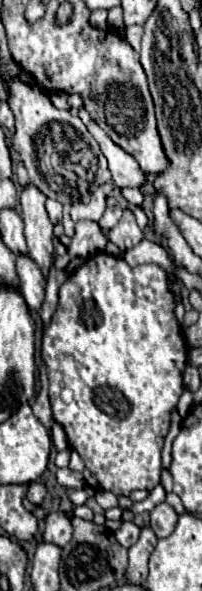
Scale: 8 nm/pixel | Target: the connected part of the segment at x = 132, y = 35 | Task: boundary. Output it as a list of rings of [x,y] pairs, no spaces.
[[[141,26],[125,28],[125,40],[127,40],[135,50],[141,48],[141,36],[143,36],[143,28],[141,28]]]

